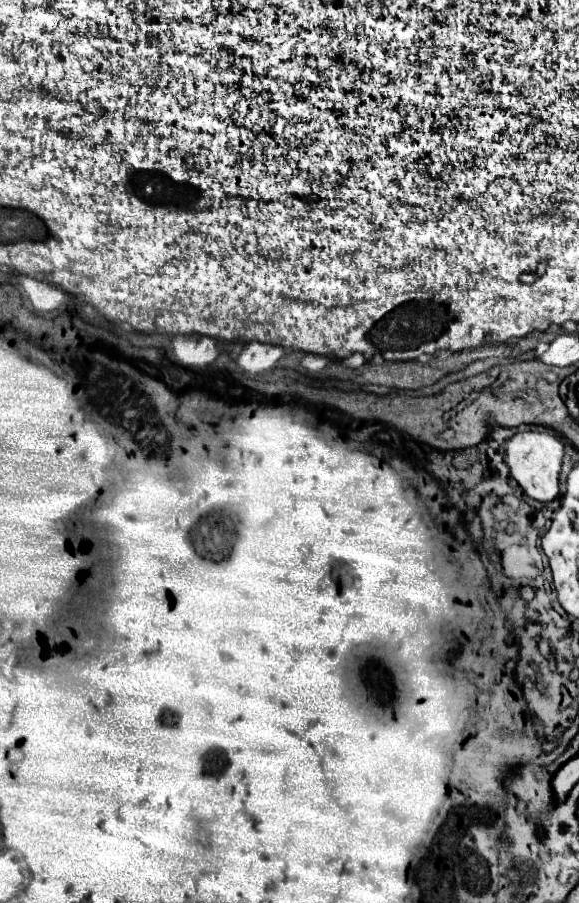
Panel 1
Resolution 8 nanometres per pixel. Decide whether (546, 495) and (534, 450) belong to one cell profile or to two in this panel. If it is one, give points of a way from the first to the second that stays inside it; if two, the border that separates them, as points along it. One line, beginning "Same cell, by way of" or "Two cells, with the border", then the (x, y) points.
Same cell, by way of (539, 472)

